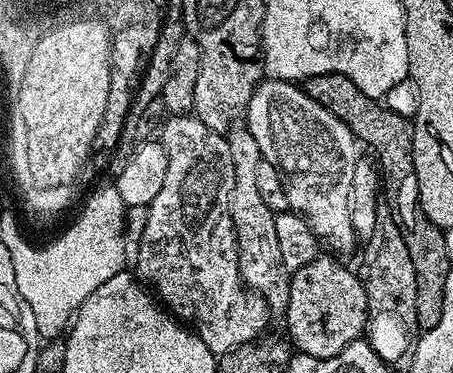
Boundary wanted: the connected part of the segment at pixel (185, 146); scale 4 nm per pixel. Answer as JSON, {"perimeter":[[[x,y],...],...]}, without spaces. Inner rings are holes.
{"perimeter":[[[172,115],[167,118],[169,121],[165,123],[164,130],[158,134],[159,140],[162,142],[163,152],[168,152],[168,167],[164,173],[162,171],[162,180],[159,182],[158,188],[152,194],[152,202],[148,204],[148,218],[146,219],[146,227],[142,231],[142,239],[138,248],[135,250],[136,261],[140,264],[142,272],[148,276],[147,284],[158,294],[159,300],[163,302],[169,313],[173,317],[179,319],[183,324],[187,325],[192,332],[196,333],[202,339],[202,343],[206,343],[206,347],[210,347],[210,351],[217,355],[229,353],[243,345],[251,345],[261,336],[260,333],[268,325],[268,317],[270,318],[270,310],[268,304],[260,294],[249,289],[244,284],[244,280],[240,278],[240,252],[238,251],[238,239],[236,238],[236,228],[234,227],[234,219],[232,218],[232,196],[234,195],[234,155],[228,146],[228,138],[224,133],[215,133],[210,127],[206,127],[206,123],[202,123],[195,115]]]}

